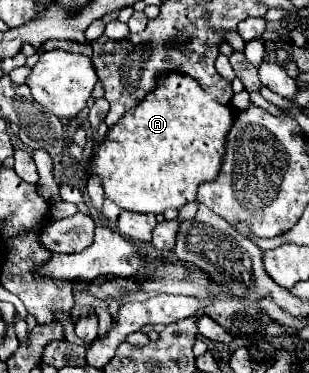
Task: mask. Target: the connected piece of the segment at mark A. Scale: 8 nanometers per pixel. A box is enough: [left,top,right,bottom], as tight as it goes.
[85,72,237,214]

